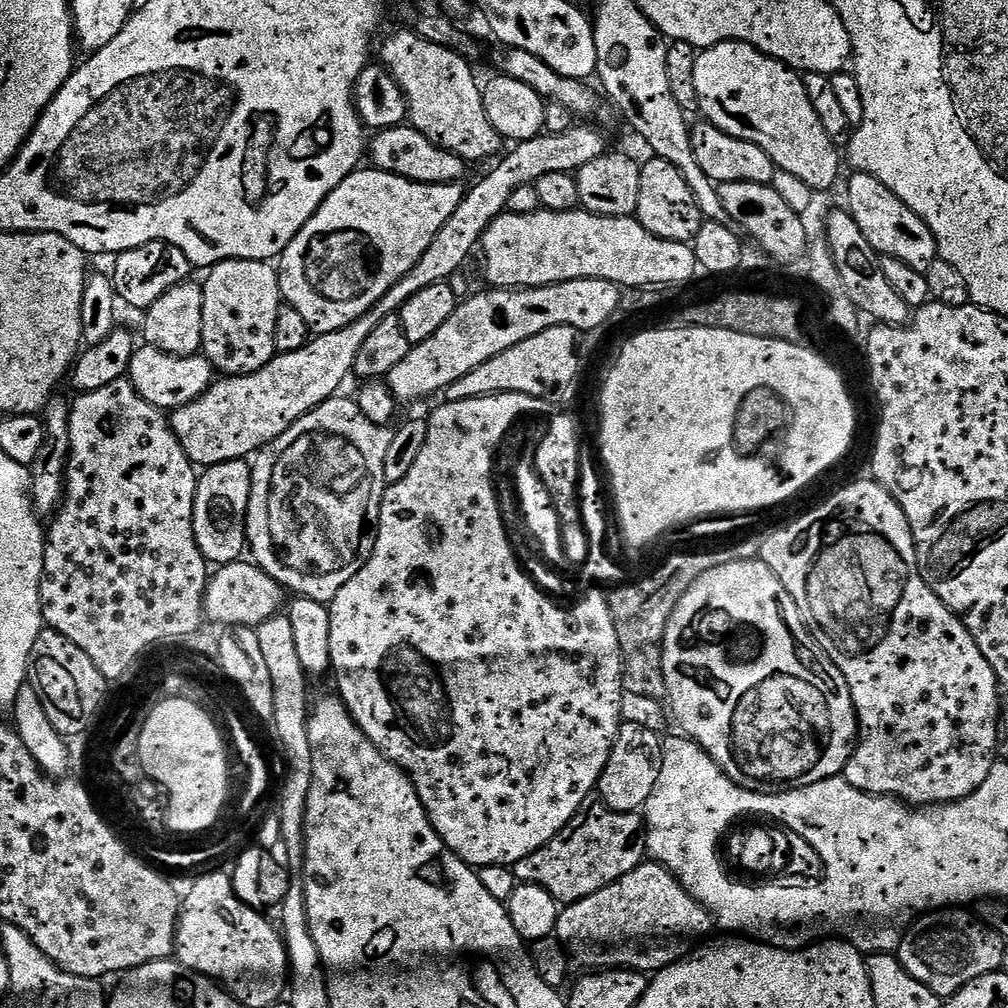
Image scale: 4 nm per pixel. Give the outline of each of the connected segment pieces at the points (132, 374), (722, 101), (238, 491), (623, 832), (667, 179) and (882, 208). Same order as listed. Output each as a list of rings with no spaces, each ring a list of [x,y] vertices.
[[[141,343],[133,352],[126,379],[138,390],[150,406],[161,410],[175,410],[187,404],[189,400],[196,400],[214,382],[212,363],[202,354],[195,356],[175,356],[155,348],[153,344]]]
[[[723,40],[713,48],[703,49],[695,57],[693,86],[696,91],[695,101],[699,111],[704,111],[703,119],[707,123],[718,126],[718,130],[734,138],[742,138],[758,146],[772,159],[779,171],[802,178],[802,182],[809,184],[813,190],[828,188],[835,182],[842,156],[836,153],[837,145],[828,136],[810,104],[801,73],[789,68],[781,60],[766,55],[756,44],[748,44],[745,40]]]
[[[231,460],[205,469],[197,479],[194,534],[204,559],[211,565],[232,564],[247,549],[247,512],[252,489],[252,467],[245,460]]]
[[[599,795],[587,796],[582,806],[570,818],[570,822],[559,832],[553,840],[546,842],[534,854],[522,858],[514,865],[517,881],[522,884],[537,884],[546,890],[561,905],[567,906],[610,886],[610,882],[618,882],[630,870],[645,863],[648,850],[648,829],[644,827],[644,817],[640,812],[619,812],[611,808]]]
[[[648,158],[648,161],[643,161],[635,219],[639,220],[650,234],[663,240],[681,242],[695,240],[702,223],[698,202],[694,200],[694,194],[690,194],[686,178],[682,178],[682,174],[678,174],[678,170],[670,162],[659,158]]]
[[[852,174],[848,180],[848,204],[847,211],[852,213],[854,222],[866,234],[866,242],[880,256],[898,258],[906,262],[911,268],[923,269],[933,259],[937,259],[938,253],[933,247],[932,232],[926,226],[926,222],[914,210],[910,210],[897,198],[876,176]]]

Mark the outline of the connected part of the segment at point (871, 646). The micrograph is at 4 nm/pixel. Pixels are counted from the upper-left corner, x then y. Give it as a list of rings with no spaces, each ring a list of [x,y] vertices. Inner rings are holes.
[[[867,478],[868,480],[856,480],[853,484],[848,484],[845,488],[840,488],[832,497],[829,498],[825,504],[820,504],[817,508],[812,508],[805,514],[804,520],[808,524],[820,524],[820,529],[817,532],[808,532],[804,536],[804,544],[810,551],[816,552],[808,560],[808,573],[803,576],[802,573],[796,572],[792,576],[791,583],[793,585],[801,584],[800,589],[795,589],[794,599],[800,605],[800,611],[803,619],[808,619],[808,624],[812,627],[812,632],[816,635],[816,640],[820,643],[820,648],[829,656],[831,666],[838,667],[842,670],[842,675],[846,678],[846,683],[850,686],[850,698],[853,700],[854,710],[856,711],[856,723],[858,725],[858,739],[854,745],[854,751],[851,758],[848,759],[848,765],[844,767],[843,777],[850,782],[850,786],[854,786],[858,790],[868,792],[872,796],[895,796],[897,800],[904,801],[909,806],[927,806],[929,804],[952,804],[955,800],[966,798],[970,794],[974,794],[974,790],[978,790],[978,786],[982,786],[982,782],[986,782],[986,778],[990,774],[993,764],[997,763],[998,756],[995,756],[992,751],[996,748],[996,743],[1000,740],[1000,691],[1001,685],[996,679],[996,671],[992,668],[992,664],[982,654],[982,650],[977,646],[976,640],[972,636],[972,632],[964,625],[963,620],[944,605],[940,600],[938,594],[932,589],[931,584],[928,583],[920,563],[916,561],[916,539],[912,536],[912,527],[908,525],[908,519],[903,510],[900,509],[900,504],[892,497],[891,492],[884,487],[883,484],[877,482],[875,479]]]

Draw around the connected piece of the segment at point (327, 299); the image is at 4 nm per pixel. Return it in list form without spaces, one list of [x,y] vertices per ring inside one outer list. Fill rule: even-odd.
[[[364,166],[352,172],[325,198],[322,206],[318,206],[318,210],[308,219],[306,226],[302,226],[302,230],[298,230],[298,234],[290,242],[290,246],[286,246],[286,250],[278,257],[280,295],[283,303],[287,307],[298,310],[298,314],[302,314],[302,318],[306,318],[309,329],[316,334],[340,330],[346,326],[350,326],[356,320],[361,320],[403,276],[410,275],[412,267],[422,258],[422,254],[426,254],[430,242],[436,240],[438,230],[442,230],[442,226],[446,226],[450,214],[454,214],[454,210],[458,210],[458,206],[464,201],[465,191],[465,185],[460,182],[450,184],[421,184],[418,181],[397,176],[392,172],[381,171],[375,166]]]

